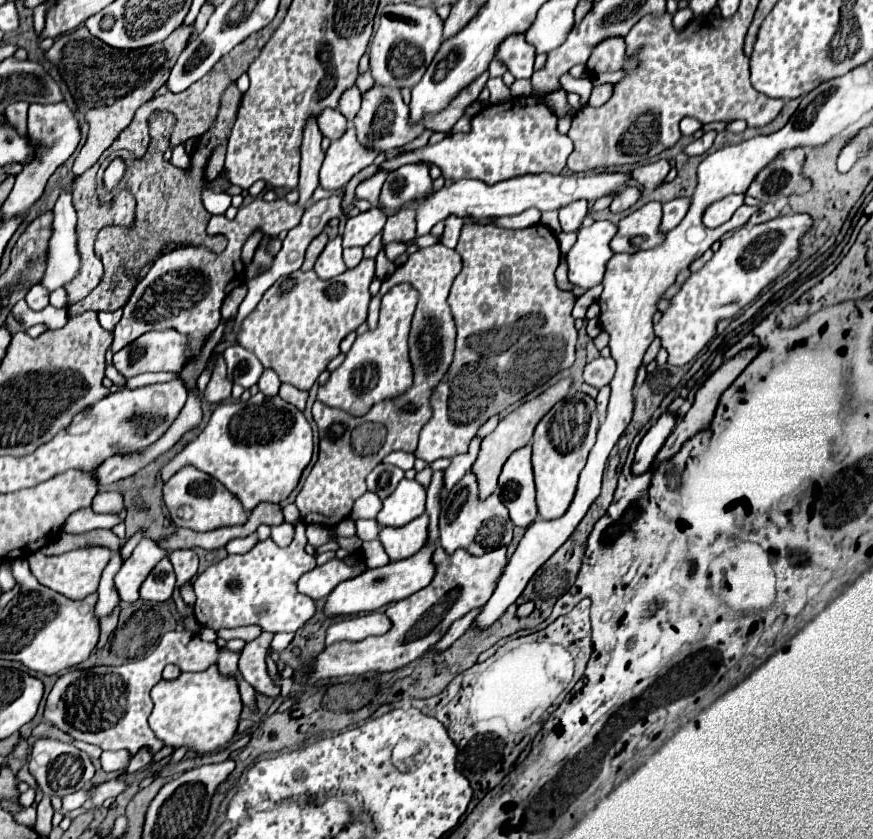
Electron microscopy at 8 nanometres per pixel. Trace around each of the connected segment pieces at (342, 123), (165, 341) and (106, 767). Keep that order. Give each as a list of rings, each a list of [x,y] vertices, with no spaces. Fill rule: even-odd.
[[[326,108],[326,112],[322,112],[322,116],[318,116],[318,128],[324,138],[338,140],[346,132],[346,118],[338,110]]]
[[[166,330],[148,332],[114,354],[112,364],[122,376],[138,376],[144,372],[180,374],[186,354],[186,336]]]
[[[118,750],[118,752],[102,752],[100,756],[100,764],[104,772],[116,772],[128,766],[128,752],[126,750]]]

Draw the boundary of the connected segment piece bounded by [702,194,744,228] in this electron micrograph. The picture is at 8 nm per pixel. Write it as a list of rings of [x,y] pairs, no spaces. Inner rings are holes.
[[[730,194],[730,196],[724,196],[722,200],[712,202],[712,204],[704,210],[704,216],[702,216],[704,226],[716,228],[716,226],[724,224],[726,220],[730,220],[732,212],[742,204],[742,200],[744,200],[744,194]]]

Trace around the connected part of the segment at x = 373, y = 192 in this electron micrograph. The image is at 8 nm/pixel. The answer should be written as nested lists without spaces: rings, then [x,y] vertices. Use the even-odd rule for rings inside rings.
[[[379,171],[378,174],[370,176],[368,180],[364,180],[360,186],[356,187],[355,198],[367,200],[370,202],[372,207],[383,210],[384,208],[379,204],[379,198],[380,188],[382,188],[382,182],[384,182],[386,174],[388,174],[388,171]]]

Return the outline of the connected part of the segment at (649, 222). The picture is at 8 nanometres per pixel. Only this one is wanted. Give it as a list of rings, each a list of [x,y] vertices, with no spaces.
[[[650,202],[634,210],[620,220],[618,232],[610,242],[612,252],[634,254],[636,250],[648,250],[658,246],[664,240],[664,234],[658,232],[662,220],[662,204]]]

